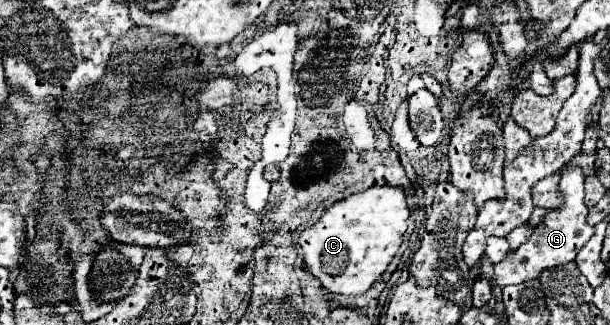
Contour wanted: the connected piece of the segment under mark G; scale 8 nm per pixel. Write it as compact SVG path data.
M564 166L560 184L558 184L560 196L564 198L562 204L554 210L546 210L542 222L534 228L532 236L514 252L512 258L504 258L502 262L494 264L492 282L500 288L508 284L520 284L526 280L534 280L540 276L542 270L560 266L564 262L570 262L576 258L580 248L588 242L594 228L586 222L586 204L584 204L584 174L576 166Z

